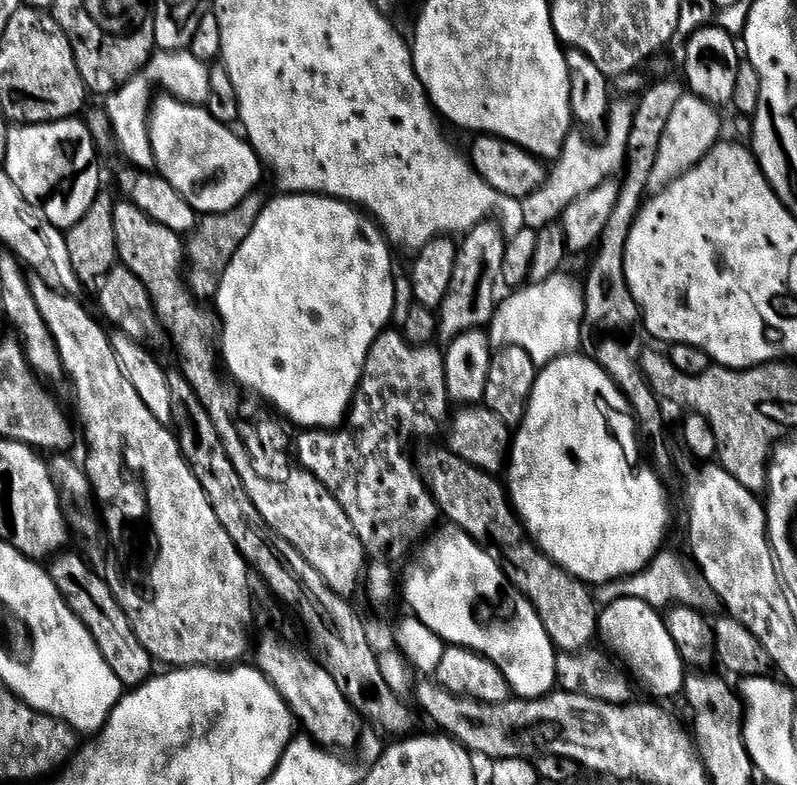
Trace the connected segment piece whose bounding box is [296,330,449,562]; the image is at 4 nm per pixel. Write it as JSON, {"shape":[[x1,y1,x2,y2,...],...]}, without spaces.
{"shape":[[392,331,381,332,370,350,346,426,339,430,304,430,296,440,299,467,314,474,332,491,350,518,352,529,364,543,365,553,384,562,403,561,437,527,441,519,442,513,436,506,436,500,428,492,413,457,408,457,408,443,415,436,435,434,436,407,440,400,449,399,444,352,432,344,412,344,403,331]]}

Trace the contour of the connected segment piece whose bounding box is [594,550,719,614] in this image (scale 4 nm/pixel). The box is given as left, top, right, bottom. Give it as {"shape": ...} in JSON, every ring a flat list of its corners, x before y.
{"shape":[[668,552,657,553,652,563,635,576,625,577,622,580,612,581,597,589,594,598,601,605,612,604,622,597,634,597,646,601,657,610,668,610,675,606,684,606,710,614,719,605,715,585,705,576,699,567,696,567,686,556,685,558]]}

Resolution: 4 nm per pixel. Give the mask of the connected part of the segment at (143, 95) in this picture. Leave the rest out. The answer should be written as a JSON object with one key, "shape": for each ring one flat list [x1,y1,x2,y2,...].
{"shape":[[157,50,144,68,141,75,135,80,129,80,122,88,116,89,112,100,106,104,108,117,112,119,112,130,115,139,129,156,131,163,137,169,148,170,153,167,152,134,150,131,150,105,153,103,152,84,165,88,167,95,174,100,181,100,183,104,207,105,210,94,209,65,203,60,194,58,191,50]]}

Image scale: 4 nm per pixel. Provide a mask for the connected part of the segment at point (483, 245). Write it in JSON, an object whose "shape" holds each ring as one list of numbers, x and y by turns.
{"shape":[[492,223,474,225,463,237,464,244,462,240,459,245,450,288,444,303,438,309,438,332,441,337,444,335,448,336,447,338,455,338,463,332,483,329,496,311,496,284,498,285,502,270,506,232]]}

